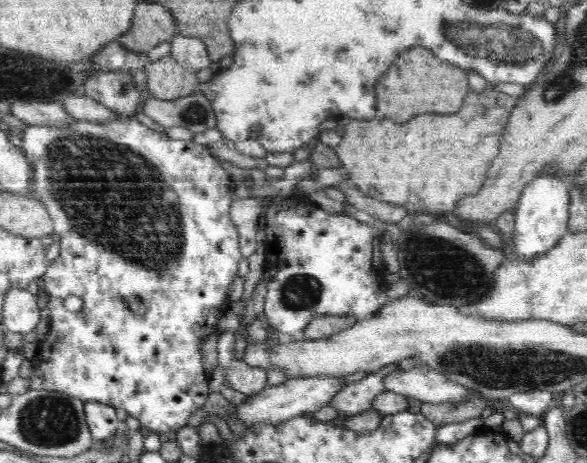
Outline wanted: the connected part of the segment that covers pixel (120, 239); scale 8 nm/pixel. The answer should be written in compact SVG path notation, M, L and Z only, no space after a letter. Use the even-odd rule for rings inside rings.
M115 115L107 123L91 123L90 120L73 119L67 127L47 127L46 124L29 124L22 135L22 149L25 159L31 166L31 196L47 208L48 215L54 224L54 233L61 236L60 255L47 267L42 278L43 286L49 294L47 303L50 310L51 333L41 338L34 362L34 372L28 378L28 389L51 389L66 392L83 402L103 402L125 411L140 421L141 429L146 433L155 433L166 437L170 431L179 431L195 411L205 405L209 375L202 365L201 343L209 335L216 333L219 319L229 309L229 287L238 277L238 268L243 256L240 251L240 238L235 223L231 219L230 207L235 200L234 180L219 165L219 159L213 157L211 148L195 145L193 140L175 141L166 132L156 132L144 126L136 117ZM71 296L80 297L84 304L78 312L70 312L63 306L65 299ZM129 299L137 299L147 307L145 315L133 315L129 309Z

